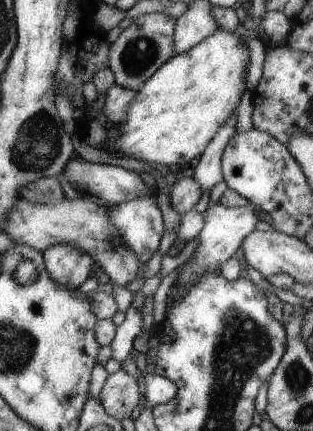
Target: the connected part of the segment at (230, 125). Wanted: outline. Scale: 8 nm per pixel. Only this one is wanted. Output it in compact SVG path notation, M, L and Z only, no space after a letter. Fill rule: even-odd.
M236 114L228 119L221 126L216 136L204 149L194 166L192 178L200 186L201 194L203 191L210 192L210 189L219 181L223 180L221 172L221 155L226 142L235 134Z

